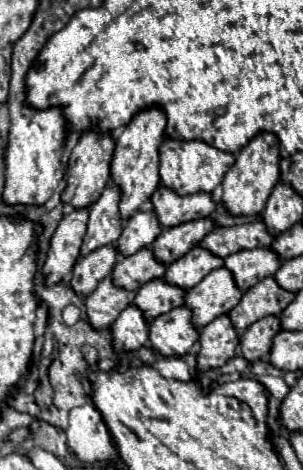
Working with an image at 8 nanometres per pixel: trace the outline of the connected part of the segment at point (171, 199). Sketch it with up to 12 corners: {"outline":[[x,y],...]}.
{"outline":[[159,186],[151,196],[163,228],[211,218],[209,194],[177,196]]}

